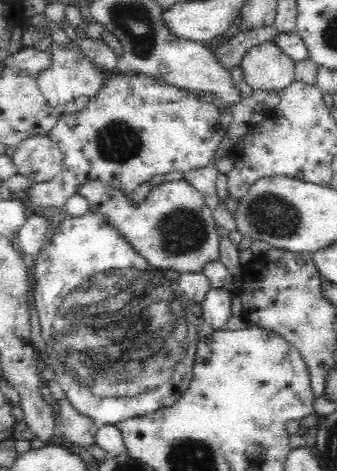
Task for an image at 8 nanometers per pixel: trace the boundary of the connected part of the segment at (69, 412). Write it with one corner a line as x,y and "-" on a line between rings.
68,399
56,400
60,407
60,417
64,425
65,443
78,446
90,446
95,443
98,428
88,417
79,414
68,402

